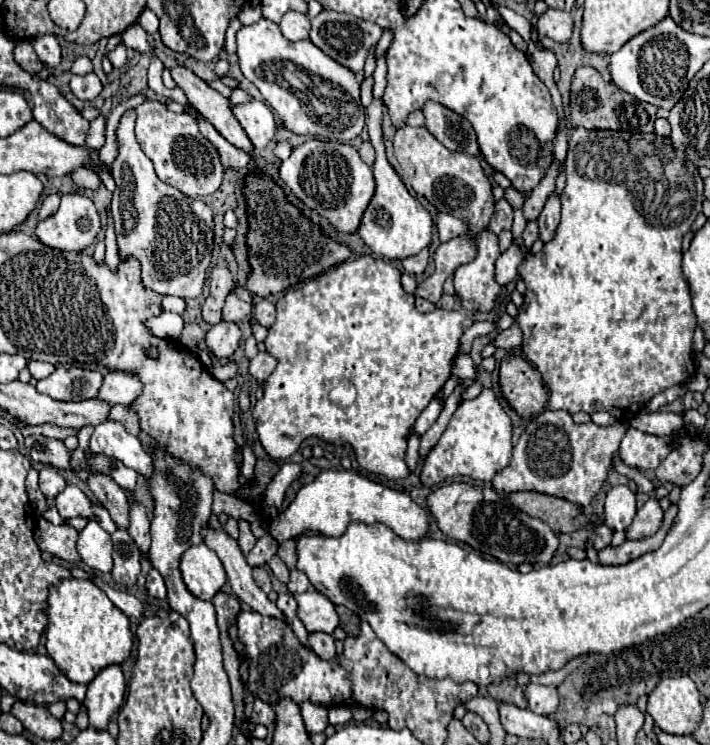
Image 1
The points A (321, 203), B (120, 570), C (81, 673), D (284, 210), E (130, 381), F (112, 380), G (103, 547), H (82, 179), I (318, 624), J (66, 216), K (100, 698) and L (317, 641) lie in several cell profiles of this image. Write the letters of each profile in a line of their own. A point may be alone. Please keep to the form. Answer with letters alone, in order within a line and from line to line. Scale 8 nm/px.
A
B
C
D
E F
G
H
I
J
K
L

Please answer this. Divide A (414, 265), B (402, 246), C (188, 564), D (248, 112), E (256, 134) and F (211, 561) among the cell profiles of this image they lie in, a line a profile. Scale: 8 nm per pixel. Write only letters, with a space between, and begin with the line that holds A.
A
B
C F
D E

